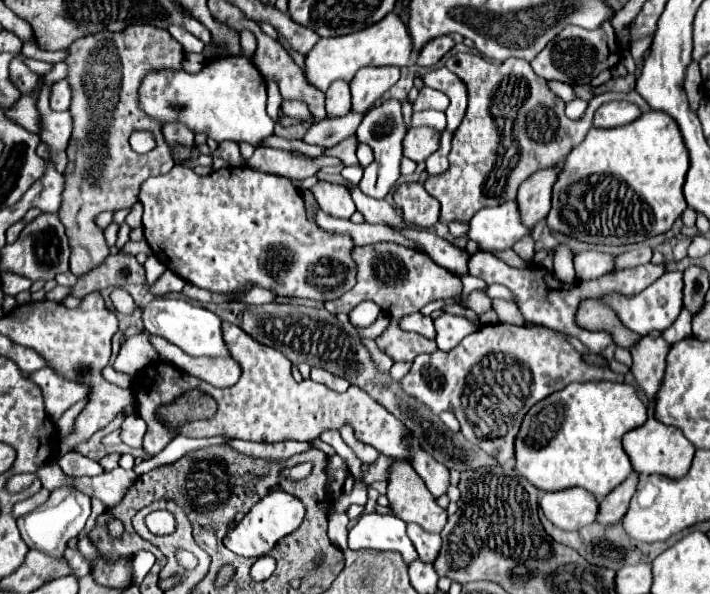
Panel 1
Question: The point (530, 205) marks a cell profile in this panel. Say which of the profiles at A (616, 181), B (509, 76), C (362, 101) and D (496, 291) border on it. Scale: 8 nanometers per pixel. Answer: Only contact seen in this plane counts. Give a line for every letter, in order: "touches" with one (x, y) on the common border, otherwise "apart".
A: touches (551, 191)
B: touches (533, 174)
C: apart
D: apart

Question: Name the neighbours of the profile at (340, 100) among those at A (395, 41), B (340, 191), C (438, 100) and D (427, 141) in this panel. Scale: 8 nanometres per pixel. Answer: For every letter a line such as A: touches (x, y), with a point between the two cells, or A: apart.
A: touches (336, 81)
B: apart
C: apart
D: apart

